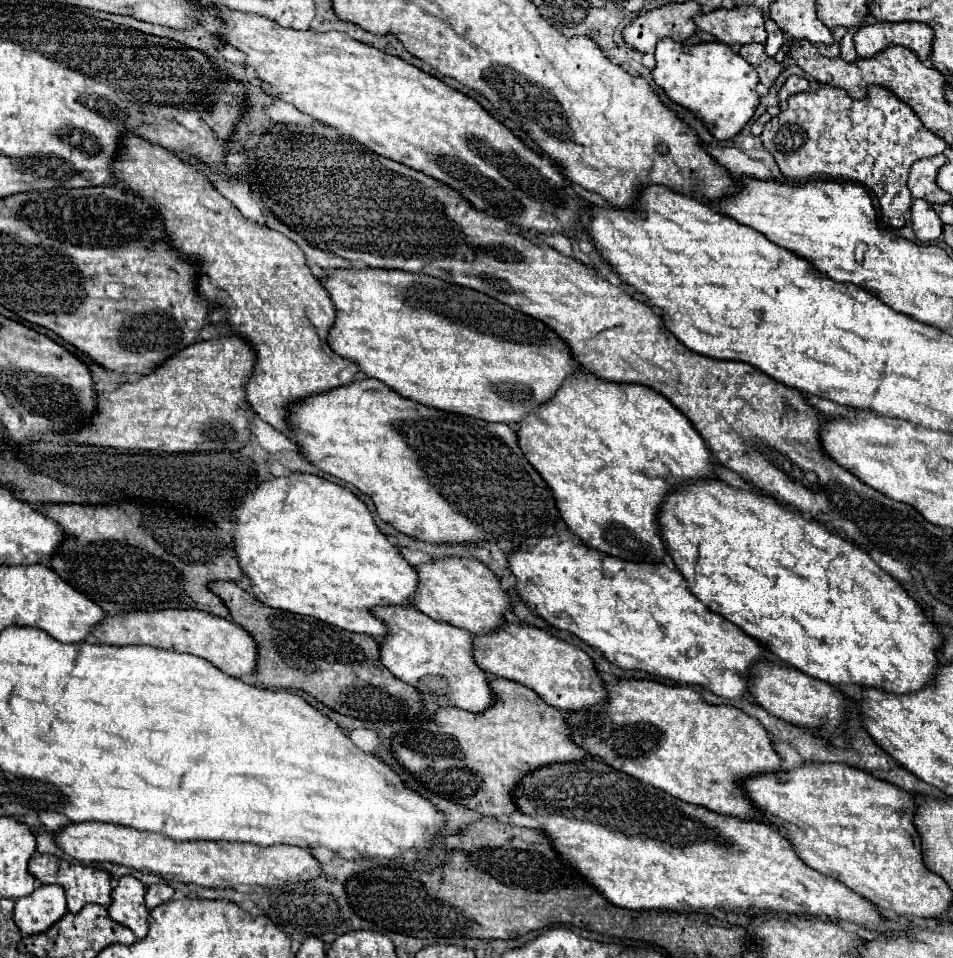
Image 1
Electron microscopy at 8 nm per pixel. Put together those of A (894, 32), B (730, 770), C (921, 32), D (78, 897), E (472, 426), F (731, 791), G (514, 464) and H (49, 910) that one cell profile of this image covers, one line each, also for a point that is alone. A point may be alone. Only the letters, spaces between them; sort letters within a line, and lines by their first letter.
A C
B F
D
E G
H

